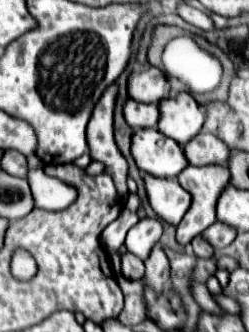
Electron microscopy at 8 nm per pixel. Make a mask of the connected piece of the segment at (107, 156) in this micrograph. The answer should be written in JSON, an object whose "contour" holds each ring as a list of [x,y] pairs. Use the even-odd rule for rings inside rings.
{"contour":[[[113,83],[105,91],[105,95],[99,99],[93,111],[93,119],[89,119],[89,153],[91,159],[105,163],[105,173],[113,175],[117,191],[121,191],[121,199],[125,201],[129,195],[127,161],[115,143],[115,131],[113,131],[115,101],[117,101],[117,83]]]}

